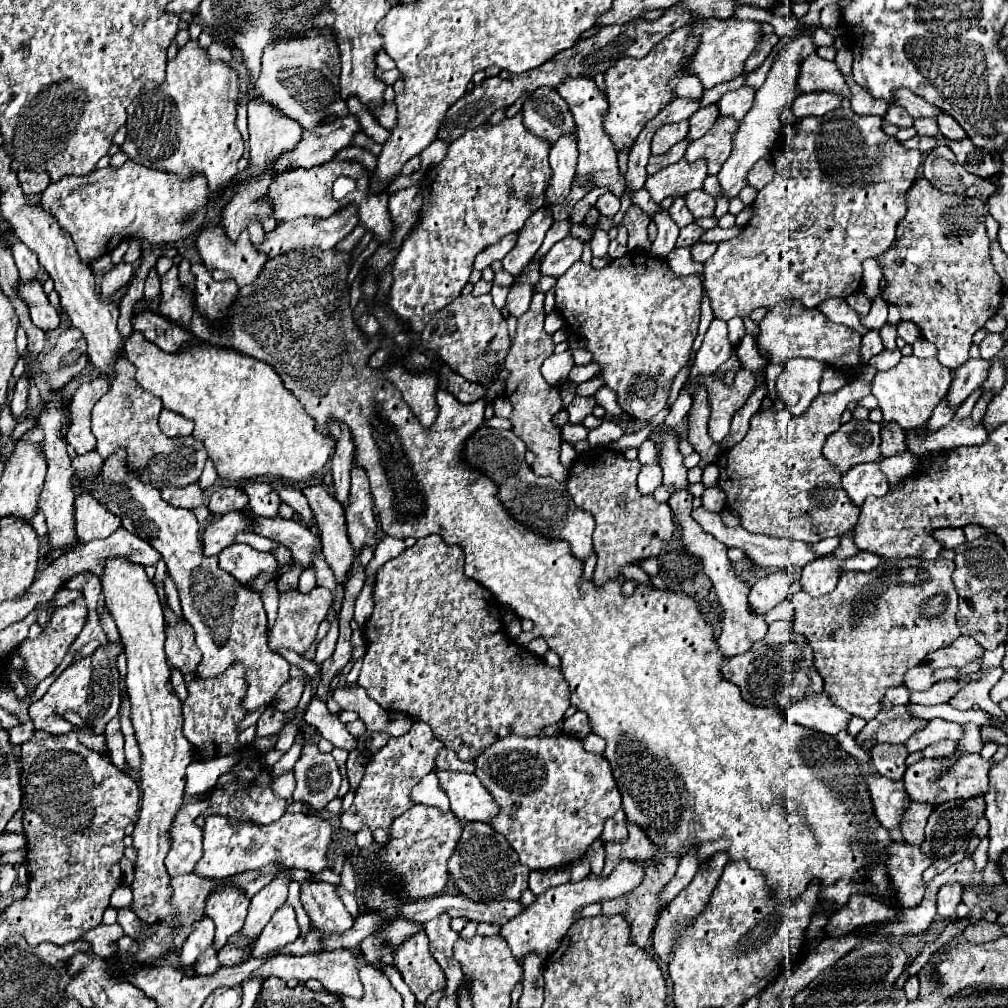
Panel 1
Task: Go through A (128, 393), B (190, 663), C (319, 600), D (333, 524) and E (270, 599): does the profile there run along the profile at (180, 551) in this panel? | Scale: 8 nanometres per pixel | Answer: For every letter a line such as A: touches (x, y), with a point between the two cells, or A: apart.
A: touches (130, 470)
B: touches (194, 644)
C: touches (267, 643)
D: apart
E: touches (264, 608)

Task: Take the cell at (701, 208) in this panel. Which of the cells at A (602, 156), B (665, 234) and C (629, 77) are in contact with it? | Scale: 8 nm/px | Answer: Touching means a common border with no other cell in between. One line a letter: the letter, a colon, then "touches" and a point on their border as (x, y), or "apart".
A: apart
B: apart
C: apart

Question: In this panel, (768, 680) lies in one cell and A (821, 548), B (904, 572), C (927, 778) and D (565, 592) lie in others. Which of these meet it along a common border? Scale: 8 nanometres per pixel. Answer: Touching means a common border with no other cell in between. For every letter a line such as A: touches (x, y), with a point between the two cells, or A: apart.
A: apart
B: touches (812, 653)
C: apart
D: touches (740, 690)

